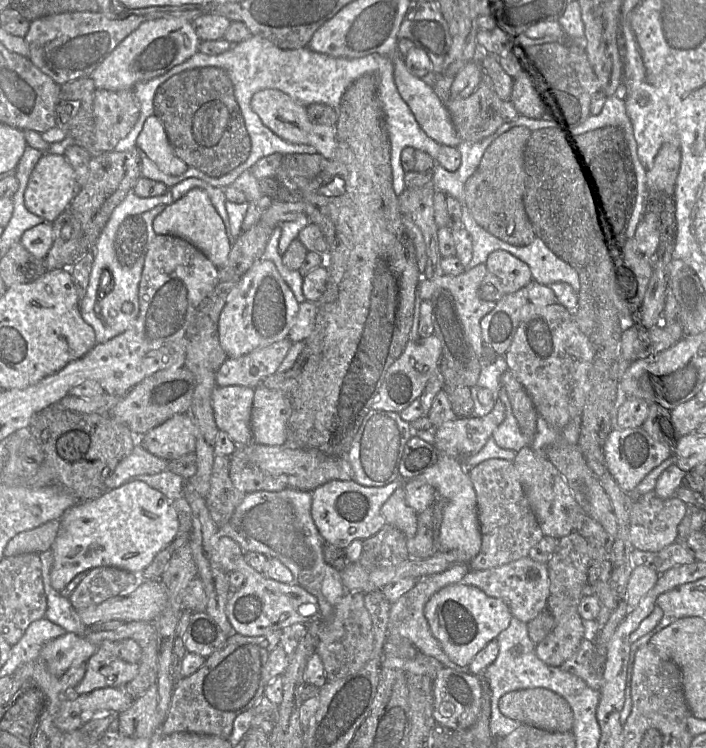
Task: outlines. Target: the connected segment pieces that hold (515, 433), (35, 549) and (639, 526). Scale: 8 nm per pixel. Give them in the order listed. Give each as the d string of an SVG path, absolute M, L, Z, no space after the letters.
M500 387L497 396L498 400L500 400L504 405L505 418L493 431L491 437L500 448L518 452L523 447L528 446L527 439L523 436L519 429L518 423L513 415L507 393L502 387Z
M50 520L34 529L15 535L4 549L4 557L17 556L24 553L41 553L51 548L58 530L60 520Z
M654 492L634 500L629 520L629 540L633 548L659 552L676 542L678 525L686 508L677 497L661 499Z

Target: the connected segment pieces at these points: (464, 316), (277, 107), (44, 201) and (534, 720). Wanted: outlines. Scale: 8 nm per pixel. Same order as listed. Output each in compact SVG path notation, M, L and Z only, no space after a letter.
M479 264L471 269L465 269L463 273L457 276L442 275L436 279L428 280L421 278L418 284L418 296L422 300L429 300L437 290L447 290L454 299L458 316L463 324L464 330L473 347L474 352L479 357L483 350L483 340L481 334L480 321L488 314L494 307L496 302L485 301L479 297L479 289L483 279L487 274L487 267L485 264Z
M264 89L251 98L251 108L263 124L283 140L293 144L307 144L316 148L319 154L331 159L336 150L336 127L334 125L313 124L307 114L307 106L295 101L277 89Z
M43 153L29 177L24 193L24 204L29 212L41 217L44 222L52 223L61 213L69 208L78 188L74 171L64 155Z
M546 688L514 690L499 700L501 713L525 725L551 732L572 731L574 717L568 703Z

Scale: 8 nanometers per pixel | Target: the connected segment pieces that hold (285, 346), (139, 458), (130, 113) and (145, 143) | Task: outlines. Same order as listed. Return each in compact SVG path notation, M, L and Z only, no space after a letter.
M286 338L265 348L237 358L228 358L219 368L216 385L256 388L277 369L287 355L292 342Z
M137 437L132 453L123 459L113 473L106 478L105 486L107 489L114 489L130 481L134 476L158 474L167 469L168 462L149 453L139 443L139 437Z
M95 90L93 99L94 143L92 154L114 151L118 142L132 130L139 117L139 103L133 90Z
M154 115L146 119L137 137L136 147L167 175L178 176L188 168L186 163L175 155L161 121Z

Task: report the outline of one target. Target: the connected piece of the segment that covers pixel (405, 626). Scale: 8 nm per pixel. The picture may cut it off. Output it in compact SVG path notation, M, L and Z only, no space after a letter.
M461 564L451 567L441 573L418 579L412 589L390 605L388 633L399 634L401 637L408 639L419 651L419 653L434 657L444 667L452 668L458 671L468 671L468 667L460 667L453 663L445 654L439 642L433 637L427 619L424 615L424 607L431 596L433 596L440 589L448 585L460 583L461 579L469 570L469 564Z

